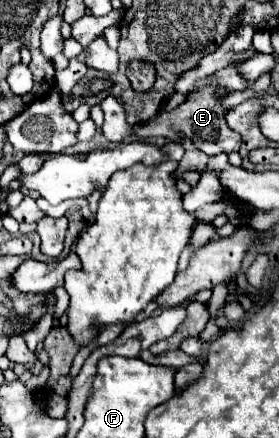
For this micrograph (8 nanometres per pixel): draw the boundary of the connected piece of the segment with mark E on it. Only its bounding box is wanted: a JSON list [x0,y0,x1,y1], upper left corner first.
[134,84,240,154]

